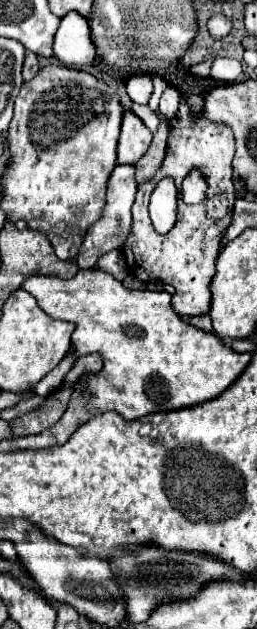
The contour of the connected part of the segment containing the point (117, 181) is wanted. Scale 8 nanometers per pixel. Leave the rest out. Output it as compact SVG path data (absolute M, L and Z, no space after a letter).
M115 166L109 182L107 182L107 206L103 210L103 216L99 222L95 222L91 226L91 230L87 230L85 240L83 240L83 248L79 250L77 262L81 270L93 268L99 260L99 256L107 254L109 250L115 248L123 248L129 230L131 230L131 206L135 202L135 194L137 194L137 182L135 182L135 168L133 166Z

